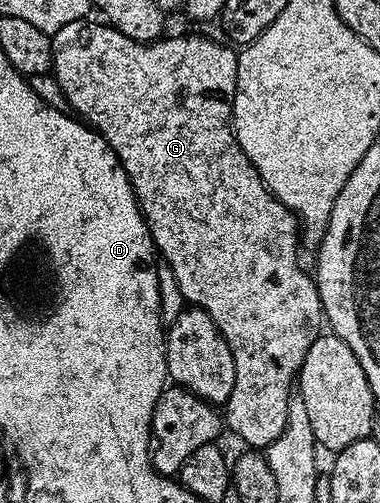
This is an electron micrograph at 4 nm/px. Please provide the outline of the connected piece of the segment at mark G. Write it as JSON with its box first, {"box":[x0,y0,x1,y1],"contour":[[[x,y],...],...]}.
{"box":[51,18,323,449],"contour":[[[88,18],[71,21],[71,25],[63,25],[51,38],[53,40],[53,69],[51,74],[57,78],[65,94],[65,102],[84,122],[96,129],[111,145],[111,149],[119,157],[127,177],[131,181],[137,204],[153,238],[154,248],[164,262],[175,273],[175,281],[179,281],[179,289],[183,293],[186,304],[201,307],[209,314],[211,321],[223,333],[227,345],[231,349],[231,357],[235,357],[235,389],[231,389],[231,397],[223,405],[223,423],[245,442],[249,449],[265,449],[283,433],[287,425],[289,401],[294,398],[297,375],[303,365],[303,357],[307,357],[307,349],[323,331],[323,312],[321,298],[312,274],[305,275],[301,268],[301,259],[297,256],[299,248],[299,220],[289,208],[280,203],[267,189],[267,185],[259,177],[255,165],[243,153],[239,141],[233,135],[233,98],[237,88],[238,52],[232,46],[224,47],[213,39],[204,39],[201,35],[173,35],[162,37],[152,43],[140,43],[115,28],[108,22],[89,23]]]}

